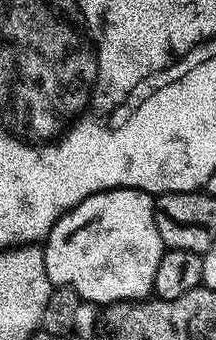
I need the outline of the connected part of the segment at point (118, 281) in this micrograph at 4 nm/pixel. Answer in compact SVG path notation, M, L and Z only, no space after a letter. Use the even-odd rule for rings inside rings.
M106 189L104 193L94 193L84 199L80 205L73 207L69 213L60 219L49 231L47 240L42 246L43 258L45 259L45 271L49 275L52 286L58 287L67 285L84 302L91 302L98 307L112 305L115 301L137 301L152 296L157 279L157 263L161 263L165 252L165 246L161 235L157 235L157 223L155 222L155 197L152 194L144 193L142 189Z

